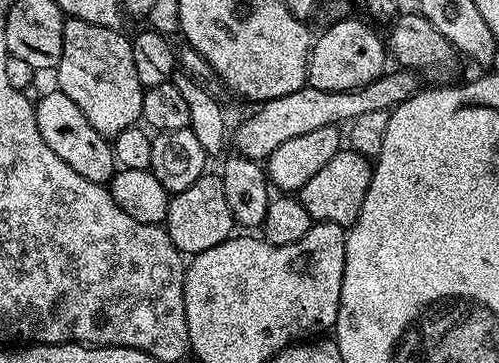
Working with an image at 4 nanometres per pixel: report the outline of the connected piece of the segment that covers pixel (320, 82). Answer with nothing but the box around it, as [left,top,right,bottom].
[307,17,389,91]

